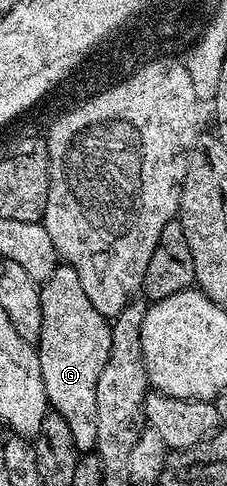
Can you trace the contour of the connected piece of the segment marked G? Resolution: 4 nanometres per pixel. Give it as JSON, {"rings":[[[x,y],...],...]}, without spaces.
{"rings":[[[66,263],[55,266],[53,275],[49,275],[49,279],[42,282],[39,294],[41,295],[41,335],[37,342],[37,348],[39,350],[39,362],[41,363],[41,379],[45,383],[48,406],[54,412],[59,413],[61,419],[65,419],[69,431],[73,434],[73,443],[77,445],[80,451],[94,450],[97,443],[97,379],[101,379],[101,370],[105,367],[105,359],[109,359],[109,343],[111,342],[111,327],[108,318],[103,317],[101,311],[97,311],[97,307],[93,307],[93,303],[89,303],[89,295],[85,295],[85,291],[81,287],[81,279],[77,279],[77,271],[73,271],[73,267]]]}

